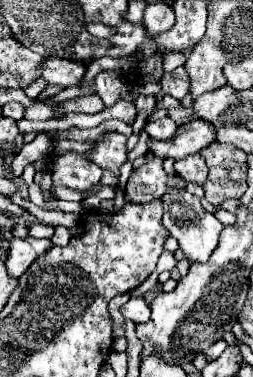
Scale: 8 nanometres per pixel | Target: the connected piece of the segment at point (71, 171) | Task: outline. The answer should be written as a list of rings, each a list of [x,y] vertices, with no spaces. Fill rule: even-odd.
[[[65,152],[53,158],[53,184],[85,192],[101,178],[101,168],[87,160],[87,152]]]

